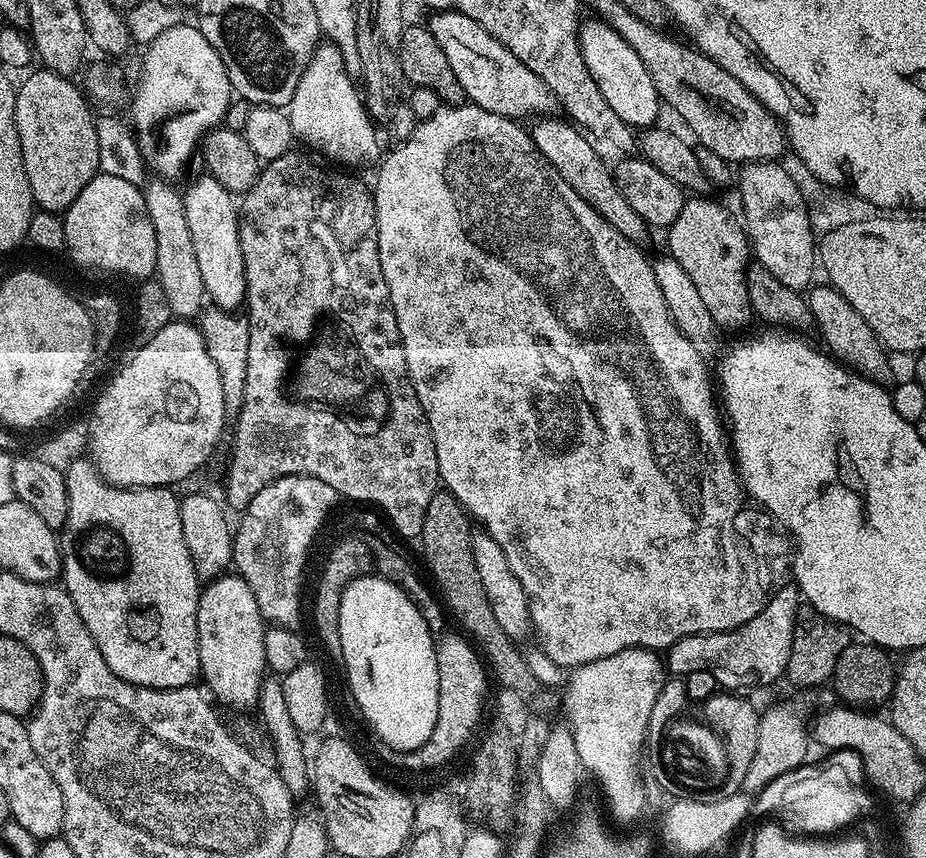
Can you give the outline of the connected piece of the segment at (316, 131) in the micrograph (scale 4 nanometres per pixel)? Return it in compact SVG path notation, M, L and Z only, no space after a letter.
M331 42L321 43L313 52L312 61L298 82L298 90L294 90L294 98L286 106L286 113L293 137L309 144L313 153L321 152L325 161L333 160L336 163L333 165L356 170L352 168L375 165L381 159L380 140L372 129L374 121L364 106L361 89L346 70L342 54Z

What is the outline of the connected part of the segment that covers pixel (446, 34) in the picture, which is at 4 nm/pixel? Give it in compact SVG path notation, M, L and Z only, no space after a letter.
M440 10L433 16L436 17L427 21L426 27L434 34L438 46L442 46L442 54L446 54L454 75L458 77L458 82L462 82L465 97L471 103L482 110L490 110L490 114L517 122L523 121L523 116L532 118L553 111L554 97L546 82L542 82L542 78L538 78L526 62L514 58L514 54L510 54L510 50L506 50L506 46L502 46L490 30L478 26L474 18L466 18L466 14L461 12Z

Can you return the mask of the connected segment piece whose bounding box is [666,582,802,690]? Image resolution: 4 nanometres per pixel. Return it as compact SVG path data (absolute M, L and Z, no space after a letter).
M788 582L785 588L769 595L764 608L734 630L725 632L703 632L676 640L666 649L666 668L669 673L685 678L692 671L709 671L717 685L724 690L744 690L755 684L768 684L783 677L790 658L791 643L794 642L796 615L802 597L795 583Z

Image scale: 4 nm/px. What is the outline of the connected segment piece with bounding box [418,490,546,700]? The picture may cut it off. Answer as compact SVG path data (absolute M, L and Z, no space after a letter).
M438 490L431 499L430 506L428 507L426 517L423 518L422 530L418 537L418 543L422 548L422 556L425 562L428 564L428 568L438 584L441 592L440 598L443 605L447 608L447 611L453 614L453 619L457 622L457 625L464 623L464 618L470 618L470 626L476 634L484 634L484 646L492 652L492 658L496 662L496 668L500 672L500 676L503 676L503 680L506 684L513 686L516 692L521 693L524 697L534 698L540 700L543 692L546 691L545 685L542 685L534 674L533 670L527 663L528 660L522 656L518 658L516 652L512 652L512 649L517 647L517 643L508 636L502 626L498 623L498 618L494 615L494 610L490 607L489 598L486 597L486 590L483 589L482 578L479 577L478 566L475 565L472 534L474 531L471 519L465 512L452 494L446 490Z

